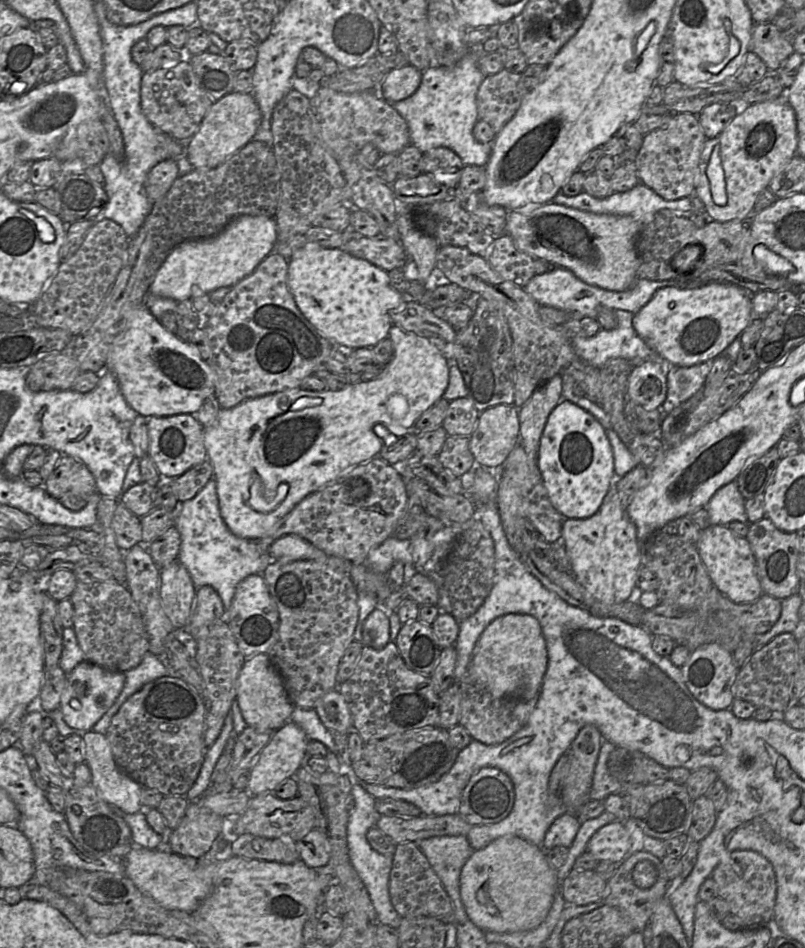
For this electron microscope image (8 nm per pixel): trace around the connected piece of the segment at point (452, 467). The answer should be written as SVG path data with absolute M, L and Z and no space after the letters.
M447 436L437 457L458 478L476 467L467 436Z

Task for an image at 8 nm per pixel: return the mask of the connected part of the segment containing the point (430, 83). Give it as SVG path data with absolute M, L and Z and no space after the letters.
M482 44L478 47L470 48L452 67L429 67L423 70L417 91L407 99L390 103L407 122L410 144L422 153L446 147L454 151L465 165L485 166L488 162L492 143L478 142L473 135L473 128L478 121L477 92L486 77L478 66Z

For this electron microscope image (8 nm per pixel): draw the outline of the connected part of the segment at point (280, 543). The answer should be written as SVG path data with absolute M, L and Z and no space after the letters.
M295 534L285 535L276 539L269 547L269 554L272 560L316 560L329 557L325 552Z

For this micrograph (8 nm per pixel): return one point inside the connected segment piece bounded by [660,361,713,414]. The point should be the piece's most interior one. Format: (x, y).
(682, 382)

